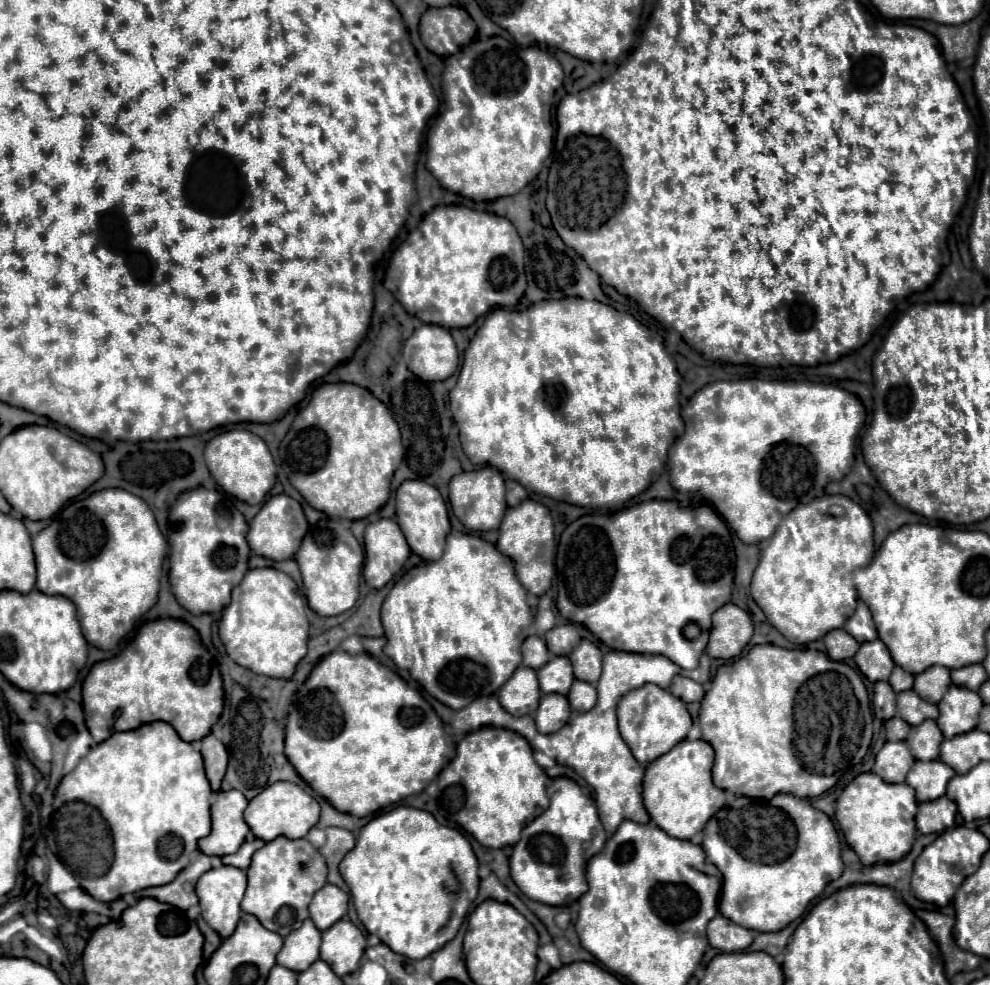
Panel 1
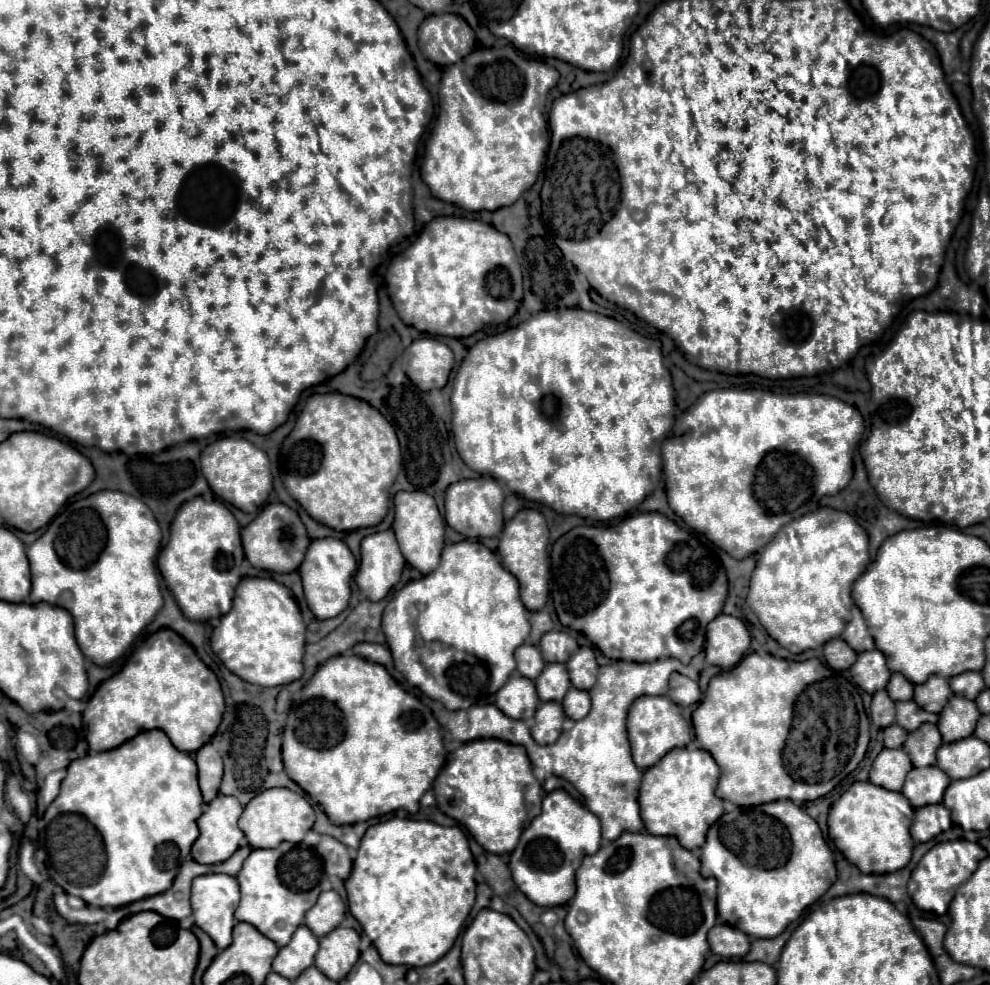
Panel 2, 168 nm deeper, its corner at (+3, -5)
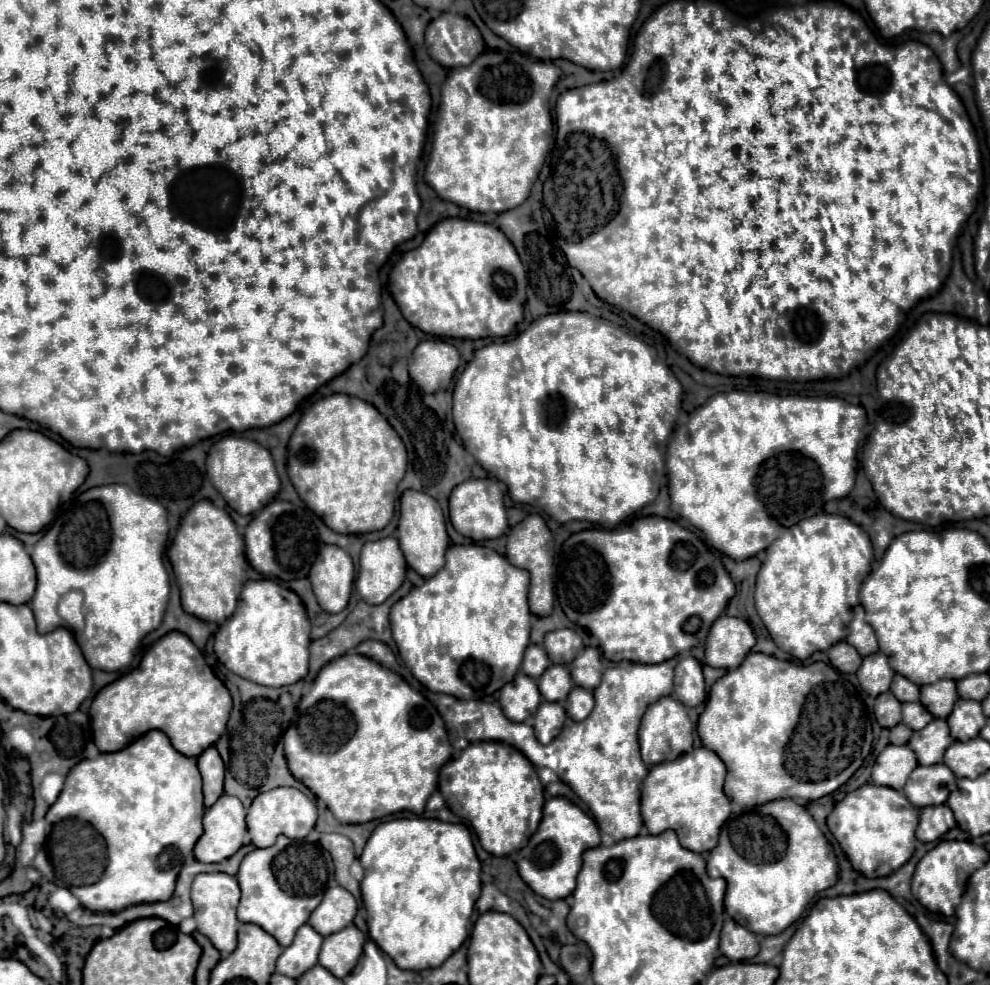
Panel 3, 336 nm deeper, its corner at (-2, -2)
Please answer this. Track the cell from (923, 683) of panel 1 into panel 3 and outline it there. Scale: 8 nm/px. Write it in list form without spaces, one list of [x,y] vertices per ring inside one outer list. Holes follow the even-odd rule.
[[[940,679],[936,683],[920,687],[920,703],[930,709],[934,717],[946,719],[950,715],[950,709],[954,707],[958,693],[956,693],[956,683],[952,679]]]

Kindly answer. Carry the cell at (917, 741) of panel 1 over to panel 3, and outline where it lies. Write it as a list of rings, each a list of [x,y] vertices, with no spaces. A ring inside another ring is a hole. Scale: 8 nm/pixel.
[[[934,719],[930,725],[926,725],[926,729],[914,731],[912,739],[908,741],[920,765],[942,763],[942,757],[952,743],[954,739],[950,737],[950,727],[944,719]]]

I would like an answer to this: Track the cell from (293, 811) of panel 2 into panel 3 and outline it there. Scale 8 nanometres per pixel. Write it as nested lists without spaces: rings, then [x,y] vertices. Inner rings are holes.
[[[278,787],[266,793],[260,793],[246,815],[246,825],[250,839],[256,847],[270,847],[274,845],[278,835],[286,835],[290,839],[304,839],[316,823],[316,805],[298,789],[292,787]]]

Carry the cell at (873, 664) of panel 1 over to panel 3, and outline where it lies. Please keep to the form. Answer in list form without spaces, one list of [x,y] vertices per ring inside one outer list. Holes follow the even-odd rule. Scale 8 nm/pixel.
[[[874,653],[874,655],[864,657],[860,669],[856,671],[856,677],[860,681],[860,687],[870,697],[878,697],[878,693],[884,693],[890,689],[894,671],[890,669],[884,653]]]

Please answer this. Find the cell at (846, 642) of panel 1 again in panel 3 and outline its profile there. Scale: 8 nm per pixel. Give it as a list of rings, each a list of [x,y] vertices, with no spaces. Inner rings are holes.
[[[840,641],[838,645],[832,645],[828,649],[828,657],[830,657],[832,667],[838,669],[840,673],[856,673],[858,665],[862,663],[860,653],[852,645],[848,645],[846,641]]]

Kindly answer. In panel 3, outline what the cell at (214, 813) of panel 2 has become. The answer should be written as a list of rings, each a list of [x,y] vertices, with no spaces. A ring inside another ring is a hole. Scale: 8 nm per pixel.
[[[222,795],[204,813],[204,833],[194,845],[194,855],[202,863],[218,863],[232,857],[246,835],[246,809],[240,799]]]

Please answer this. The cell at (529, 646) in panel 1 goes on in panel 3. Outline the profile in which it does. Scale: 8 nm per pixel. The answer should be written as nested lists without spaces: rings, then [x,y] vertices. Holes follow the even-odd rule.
[[[528,645],[526,653],[524,653],[524,661],[522,661],[522,673],[526,673],[528,677],[538,679],[544,669],[550,665],[546,651],[542,645]]]

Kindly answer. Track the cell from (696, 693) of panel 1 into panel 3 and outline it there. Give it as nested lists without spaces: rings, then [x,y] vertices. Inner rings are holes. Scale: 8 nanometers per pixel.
[[[684,655],[676,665],[674,697],[682,701],[686,707],[696,707],[706,701],[702,663],[692,655]]]

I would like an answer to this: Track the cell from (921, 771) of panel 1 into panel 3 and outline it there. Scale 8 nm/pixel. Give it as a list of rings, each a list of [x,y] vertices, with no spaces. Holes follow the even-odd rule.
[[[944,763],[930,767],[918,765],[904,785],[904,795],[914,805],[914,809],[922,809],[926,805],[942,805],[946,803],[954,783],[956,777],[950,773],[950,769],[946,769]]]

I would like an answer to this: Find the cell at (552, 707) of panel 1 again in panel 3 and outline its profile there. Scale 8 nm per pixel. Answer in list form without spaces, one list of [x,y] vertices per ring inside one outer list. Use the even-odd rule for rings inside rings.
[[[544,701],[538,707],[538,713],[534,715],[534,733],[540,743],[550,743],[562,729],[566,719],[566,711],[560,703],[548,703]]]

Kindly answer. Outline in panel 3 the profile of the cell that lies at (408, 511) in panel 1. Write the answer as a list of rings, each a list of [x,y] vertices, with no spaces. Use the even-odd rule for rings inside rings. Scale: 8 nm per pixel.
[[[404,491],[400,497],[400,521],[398,543],[410,569],[422,577],[432,577],[444,567],[444,553],[450,547],[450,539],[444,525],[444,515],[438,501],[422,491]]]

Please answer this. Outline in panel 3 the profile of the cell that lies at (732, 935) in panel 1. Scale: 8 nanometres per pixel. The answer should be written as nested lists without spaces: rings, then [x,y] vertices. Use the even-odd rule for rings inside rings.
[[[726,919],[720,935],[720,951],[730,961],[746,961],[758,953],[758,939],[746,927]]]

